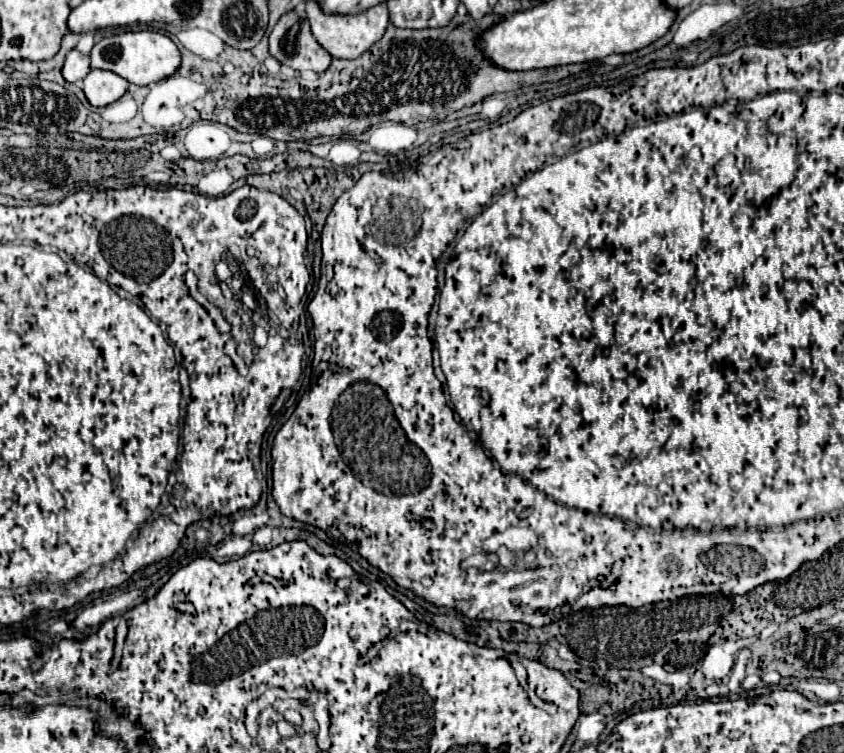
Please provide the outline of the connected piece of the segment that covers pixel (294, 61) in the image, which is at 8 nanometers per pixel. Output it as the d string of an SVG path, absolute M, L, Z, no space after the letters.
M294 9L282 15L268 41L272 57L294 71L322 73L332 61L330 53L314 39L302 9Z

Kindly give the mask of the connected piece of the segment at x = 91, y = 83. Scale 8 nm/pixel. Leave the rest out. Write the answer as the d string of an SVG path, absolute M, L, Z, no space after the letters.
M92 69L84 77L84 93L90 105L94 107L106 107L114 101L118 101L128 89L128 81L112 71Z

